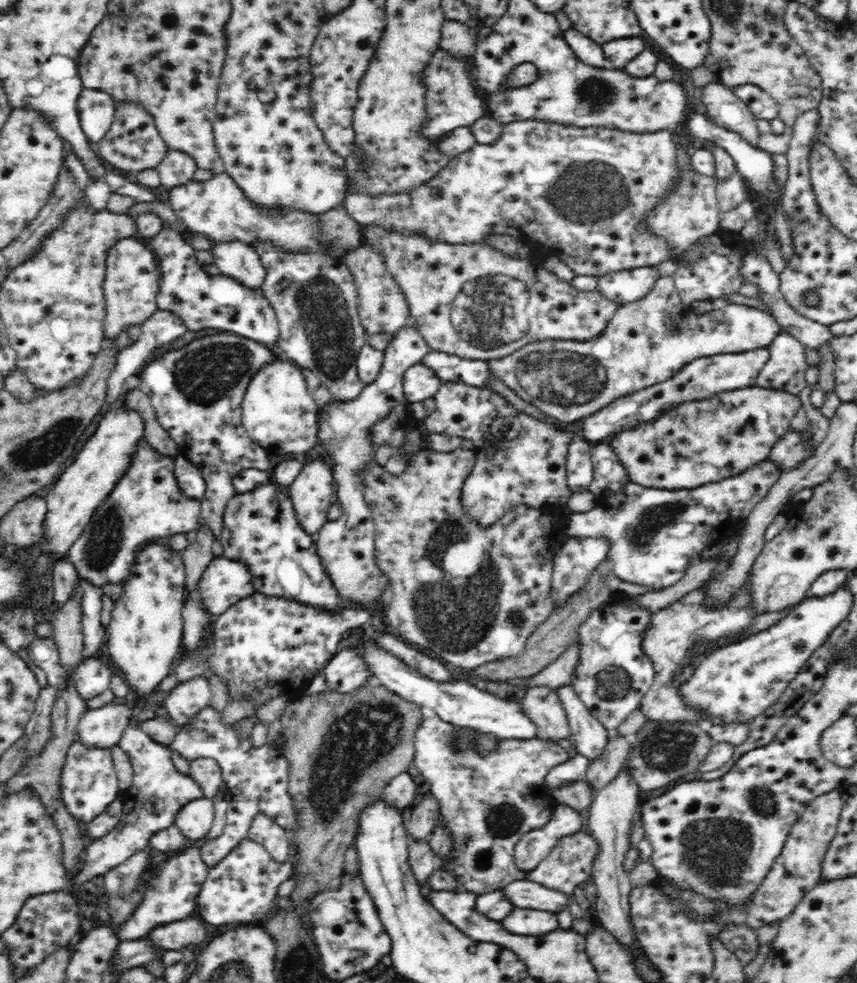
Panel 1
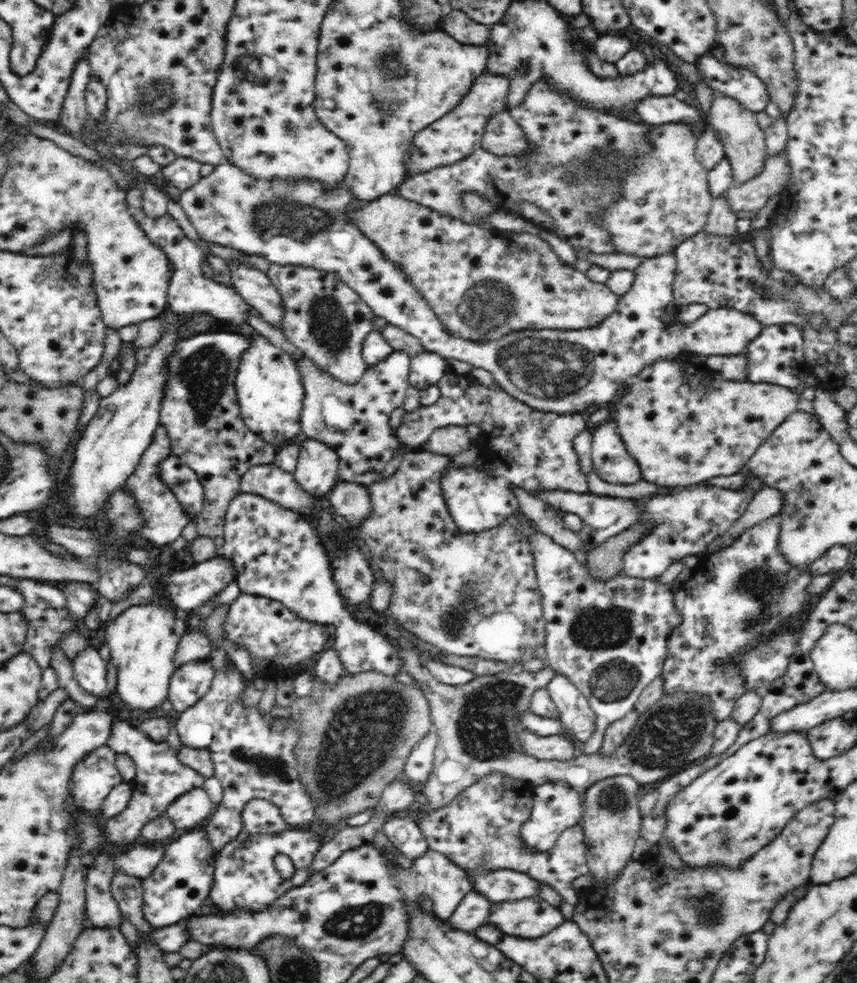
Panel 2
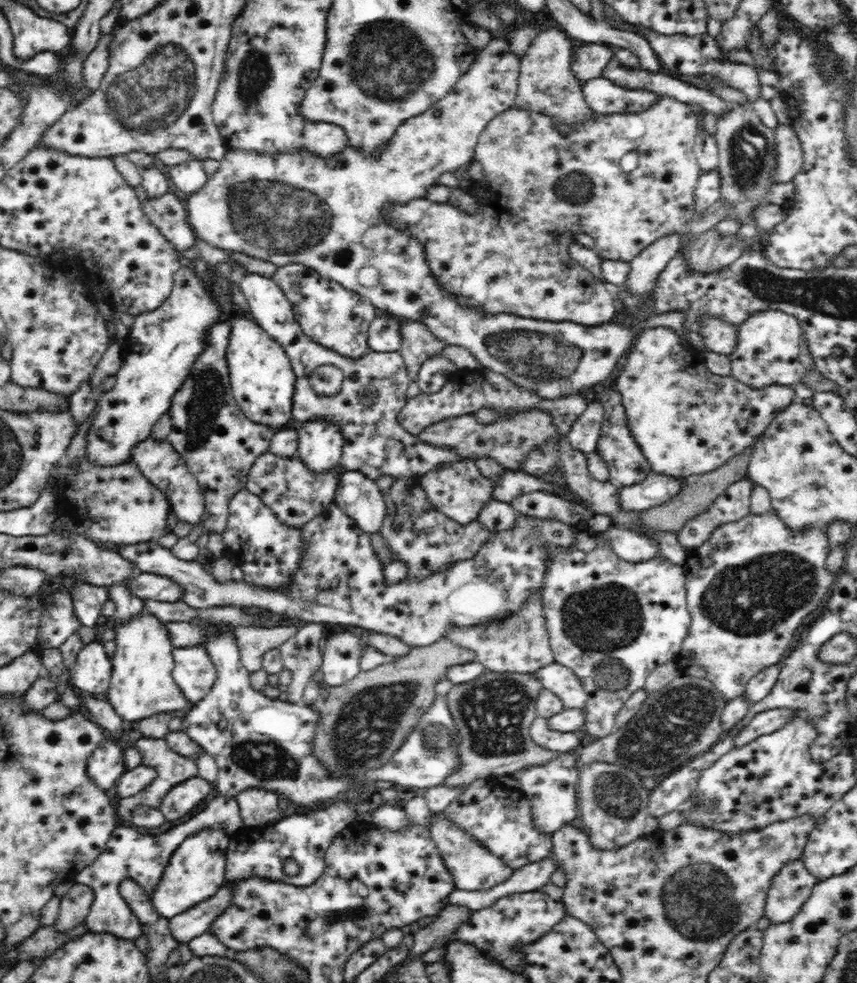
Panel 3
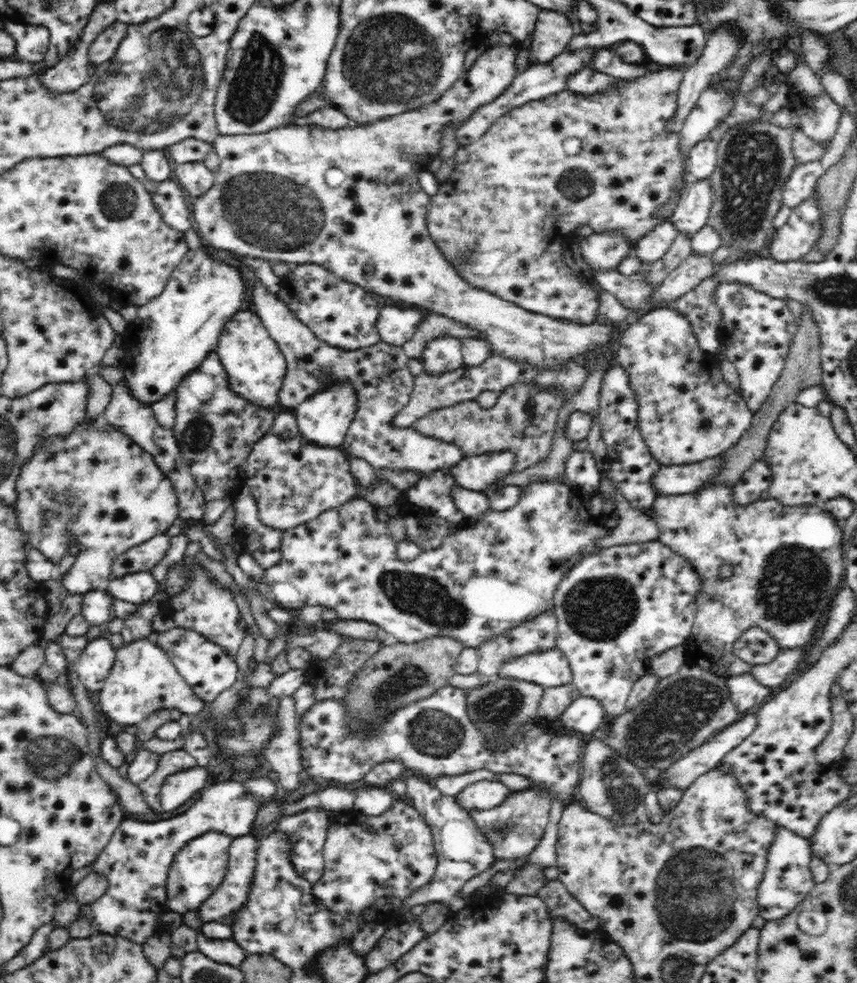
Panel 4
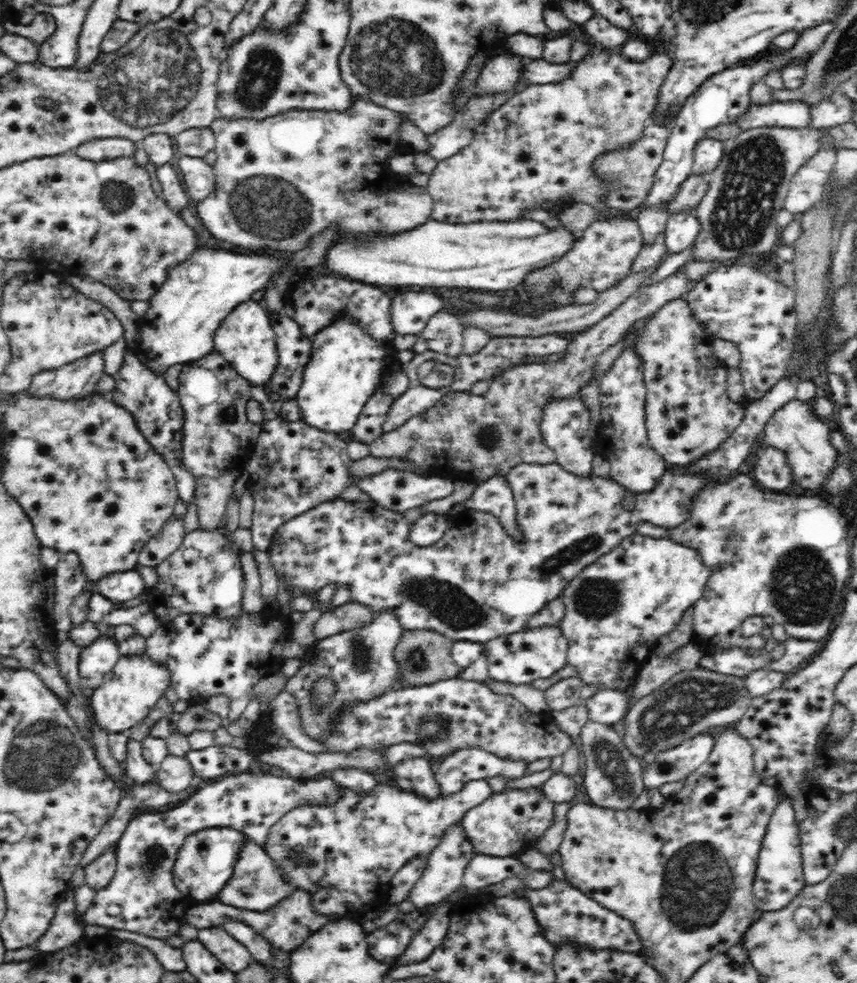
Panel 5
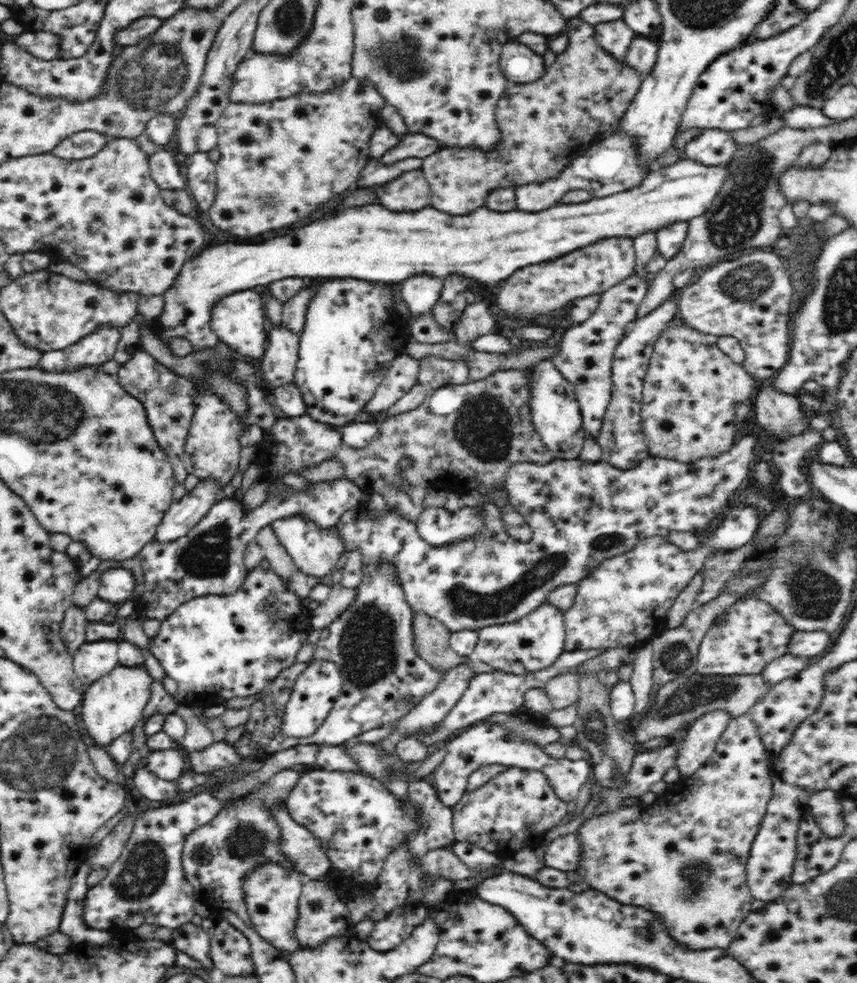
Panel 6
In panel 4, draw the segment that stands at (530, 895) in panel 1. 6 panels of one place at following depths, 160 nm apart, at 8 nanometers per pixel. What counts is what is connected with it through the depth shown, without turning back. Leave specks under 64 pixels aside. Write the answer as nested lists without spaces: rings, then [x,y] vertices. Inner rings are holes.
[[[414,775],[402,777],[407,786],[405,798],[422,816],[424,821],[430,827],[432,833],[433,845],[438,860],[436,874],[432,882],[426,884],[424,888],[416,890],[406,902],[401,906],[403,908],[397,915],[402,915],[410,911],[416,904],[442,903],[450,904],[451,912],[464,909],[468,901],[460,896],[460,890],[471,879],[488,871],[497,860],[494,857],[493,846],[488,842],[470,813],[462,810],[462,807],[456,803],[455,797],[444,796],[436,787],[431,786],[428,780],[420,779]]]

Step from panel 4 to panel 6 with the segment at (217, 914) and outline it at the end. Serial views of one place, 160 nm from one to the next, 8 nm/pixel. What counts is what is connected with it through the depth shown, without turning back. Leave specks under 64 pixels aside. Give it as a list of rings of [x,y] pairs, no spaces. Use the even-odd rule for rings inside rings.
[[[265,863],[264,868],[252,872],[248,884],[244,884],[244,903],[256,931],[285,954],[301,948],[294,937],[294,928],[299,916],[298,902],[306,881],[306,876],[299,871],[291,871],[277,863]]]

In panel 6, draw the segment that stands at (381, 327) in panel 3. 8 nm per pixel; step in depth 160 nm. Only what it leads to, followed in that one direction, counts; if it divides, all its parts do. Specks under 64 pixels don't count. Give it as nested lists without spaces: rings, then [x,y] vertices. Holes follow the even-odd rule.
[[[427,274],[404,280],[400,299],[407,305],[411,320],[431,312],[442,294],[443,284],[440,277]]]

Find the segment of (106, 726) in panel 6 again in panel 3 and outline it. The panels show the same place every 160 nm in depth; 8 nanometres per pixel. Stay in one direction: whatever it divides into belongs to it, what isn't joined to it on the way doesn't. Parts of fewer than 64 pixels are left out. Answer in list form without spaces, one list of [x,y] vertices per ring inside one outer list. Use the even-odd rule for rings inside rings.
[[[143,611],[115,628],[116,656],[112,662],[111,683],[106,699],[116,714],[124,722],[128,720],[138,723],[152,714],[188,710],[193,706],[173,679],[175,648],[165,623],[153,614]]]

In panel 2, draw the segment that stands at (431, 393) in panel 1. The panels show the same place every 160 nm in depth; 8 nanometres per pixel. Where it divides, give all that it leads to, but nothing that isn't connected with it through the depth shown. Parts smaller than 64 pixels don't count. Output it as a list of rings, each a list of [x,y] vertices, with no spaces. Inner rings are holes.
[[[424,350],[411,358],[409,386],[418,391],[437,386],[447,372],[449,372],[447,359]]]

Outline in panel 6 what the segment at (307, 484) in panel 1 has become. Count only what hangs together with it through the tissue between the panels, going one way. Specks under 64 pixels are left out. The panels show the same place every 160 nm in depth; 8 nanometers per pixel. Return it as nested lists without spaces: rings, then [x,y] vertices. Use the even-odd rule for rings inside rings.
[[[352,277],[326,279],[326,282],[320,284],[318,294],[309,298],[305,325],[299,333],[299,359],[296,363],[294,384],[303,396],[307,416],[315,422],[341,427],[355,423],[363,417],[361,410],[372,400],[392,361],[398,357],[398,352],[390,346],[390,342],[386,342],[388,336],[378,334],[402,334],[400,338],[396,338],[396,344],[406,344],[410,339],[410,334],[406,331],[408,324],[396,312],[392,324],[392,302],[394,298],[390,286],[380,286],[380,283]]]

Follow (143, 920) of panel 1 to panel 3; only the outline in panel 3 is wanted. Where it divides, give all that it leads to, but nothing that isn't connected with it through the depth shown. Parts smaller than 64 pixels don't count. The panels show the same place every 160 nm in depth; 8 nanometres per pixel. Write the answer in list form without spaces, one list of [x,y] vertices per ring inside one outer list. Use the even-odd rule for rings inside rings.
[[[202,828],[186,836],[186,840],[175,848],[160,878],[159,886],[156,886],[155,892],[151,895],[152,906],[159,916],[170,921],[186,909],[216,895],[221,886],[226,884],[224,874],[227,867],[228,842],[228,834],[222,829]]]

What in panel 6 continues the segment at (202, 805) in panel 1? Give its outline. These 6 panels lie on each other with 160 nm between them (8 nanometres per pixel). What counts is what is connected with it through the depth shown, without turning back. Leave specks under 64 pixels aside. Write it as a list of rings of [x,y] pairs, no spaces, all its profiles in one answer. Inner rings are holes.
[[[179,749],[152,750],[147,759],[147,769],[162,780],[176,782],[188,770],[188,763]]]

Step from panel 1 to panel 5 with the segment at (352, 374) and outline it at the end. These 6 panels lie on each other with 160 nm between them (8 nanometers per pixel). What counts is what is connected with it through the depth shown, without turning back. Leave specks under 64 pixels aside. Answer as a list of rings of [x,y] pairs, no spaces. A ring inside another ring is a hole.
[[[306,271],[294,285],[286,287],[283,296],[284,312],[300,325],[306,336],[313,337],[335,320],[346,317],[374,339],[393,340],[395,337],[391,323],[391,300],[379,286],[344,280],[340,275]]]

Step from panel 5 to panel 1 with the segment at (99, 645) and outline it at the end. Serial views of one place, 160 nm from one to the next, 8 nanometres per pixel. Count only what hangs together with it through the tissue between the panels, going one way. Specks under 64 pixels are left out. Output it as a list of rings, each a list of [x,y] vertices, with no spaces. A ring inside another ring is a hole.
[[[95,657],[84,658],[77,664],[74,679],[75,687],[84,700],[100,696],[110,686],[113,671]]]

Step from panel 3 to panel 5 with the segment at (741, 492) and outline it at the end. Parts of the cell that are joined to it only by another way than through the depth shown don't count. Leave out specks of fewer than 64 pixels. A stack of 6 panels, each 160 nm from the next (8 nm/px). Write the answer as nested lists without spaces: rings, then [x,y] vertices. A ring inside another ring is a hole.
[[[766,446],[749,470],[761,487],[772,491],[793,491],[792,469],[788,467],[784,452],[779,449]]]

